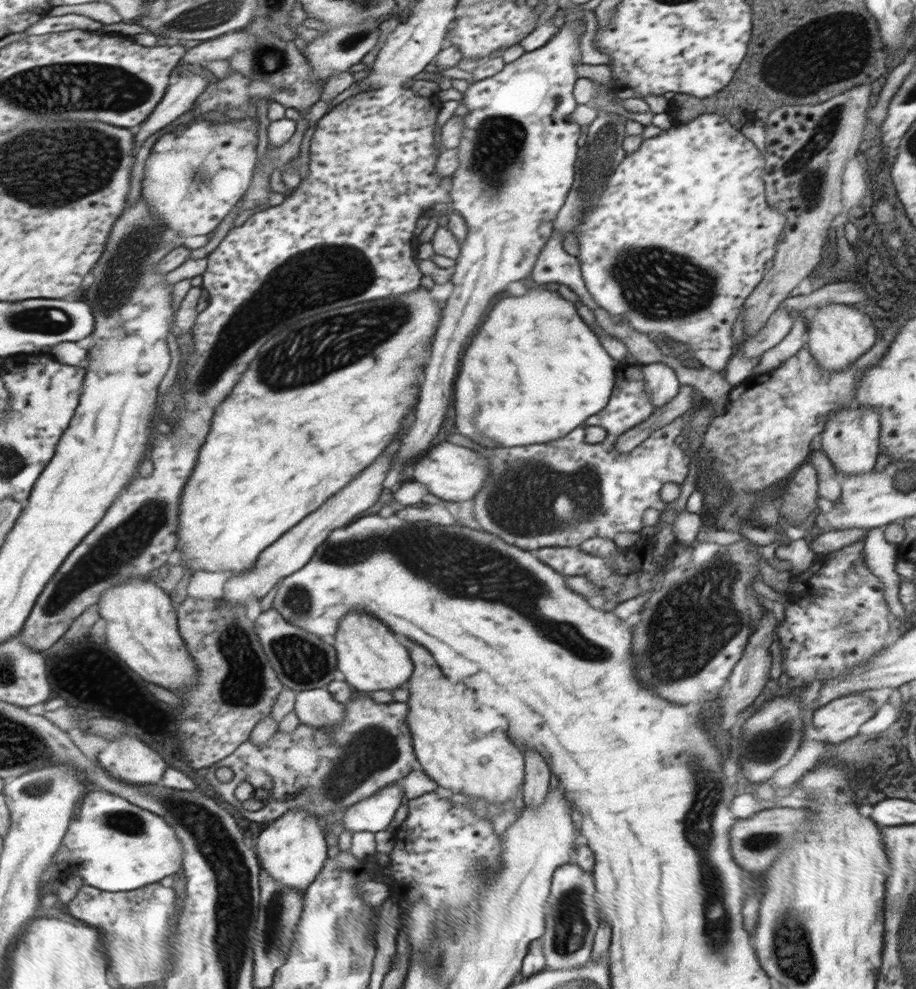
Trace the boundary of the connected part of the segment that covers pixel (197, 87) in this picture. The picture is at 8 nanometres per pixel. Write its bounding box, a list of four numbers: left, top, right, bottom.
[133,72,209,148]

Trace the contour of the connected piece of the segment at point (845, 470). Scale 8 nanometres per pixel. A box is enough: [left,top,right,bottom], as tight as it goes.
[822,407,881,475]

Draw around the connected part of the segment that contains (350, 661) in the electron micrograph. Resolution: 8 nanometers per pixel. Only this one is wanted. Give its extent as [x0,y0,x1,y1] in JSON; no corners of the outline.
[330,611,415,695]

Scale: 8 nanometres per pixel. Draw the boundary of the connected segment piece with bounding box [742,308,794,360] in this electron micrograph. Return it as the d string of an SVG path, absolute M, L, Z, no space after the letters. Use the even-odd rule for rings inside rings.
M785 308L774 311L762 330L752 340L745 340L742 344L742 359L759 360L764 352L774 351L774 347L790 333L794 318L790 317L789 312L790 310L785 310Z

